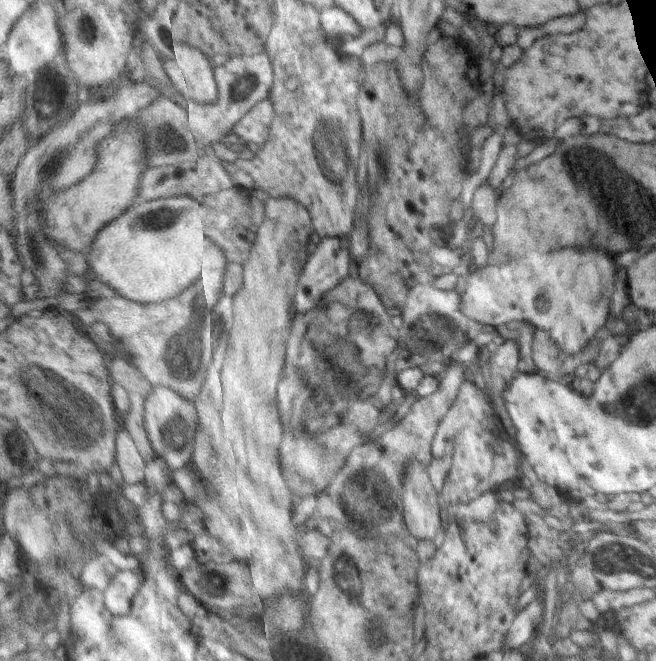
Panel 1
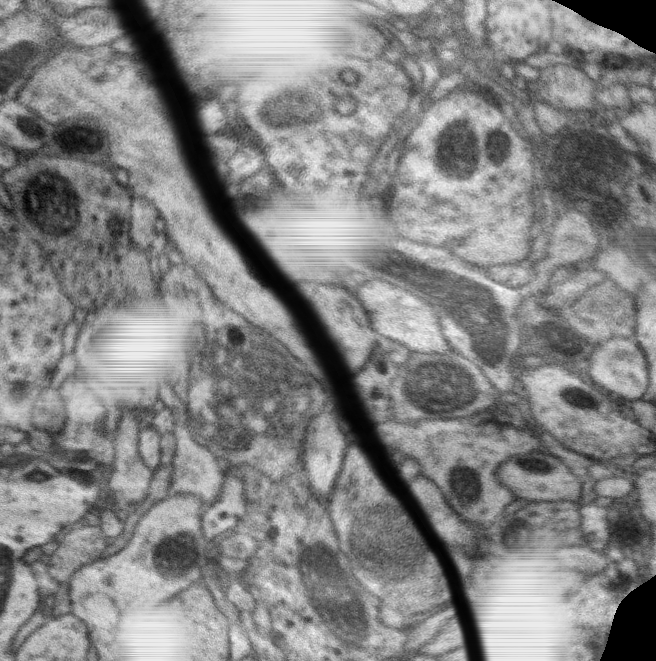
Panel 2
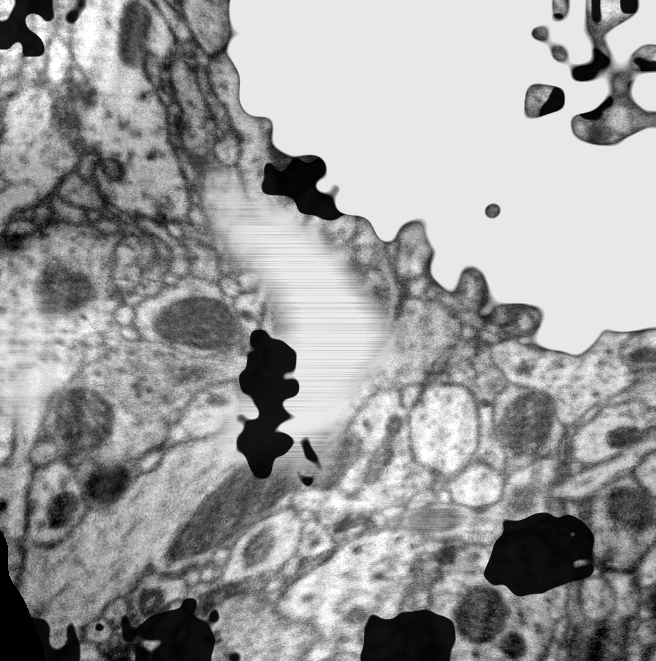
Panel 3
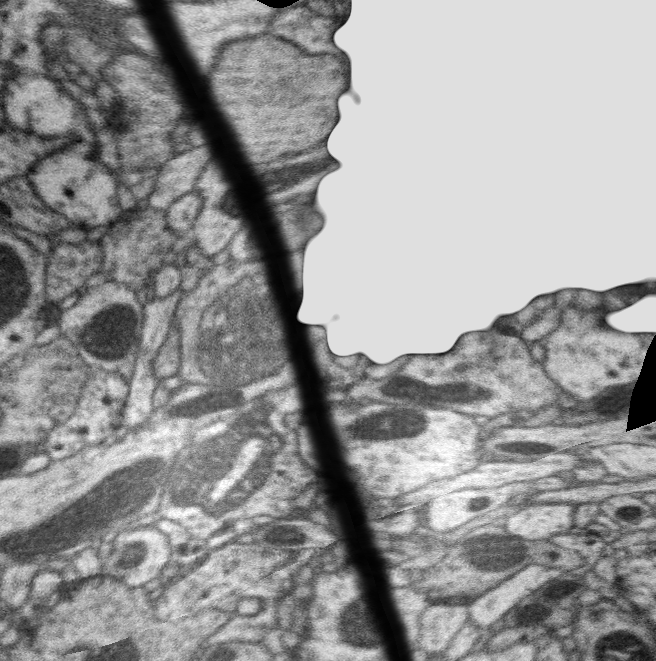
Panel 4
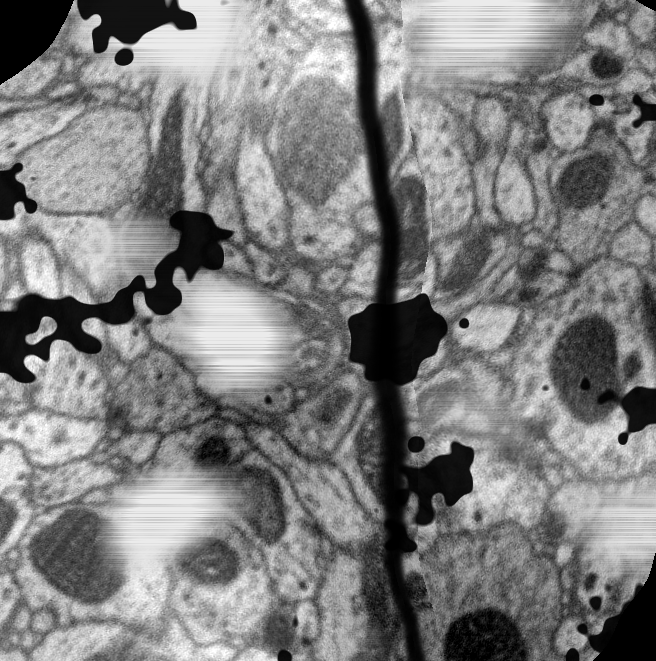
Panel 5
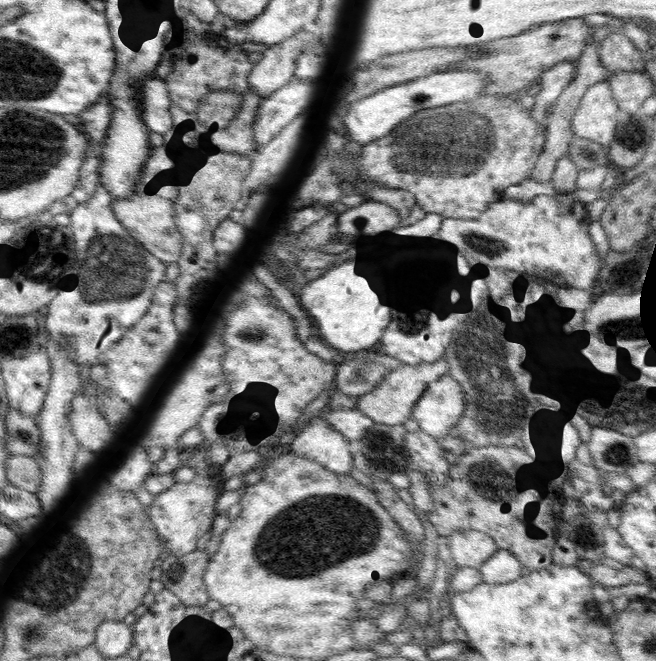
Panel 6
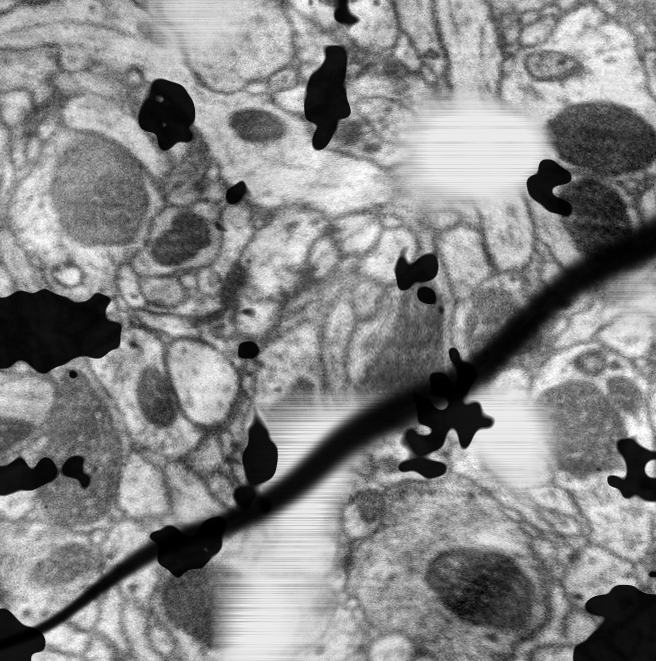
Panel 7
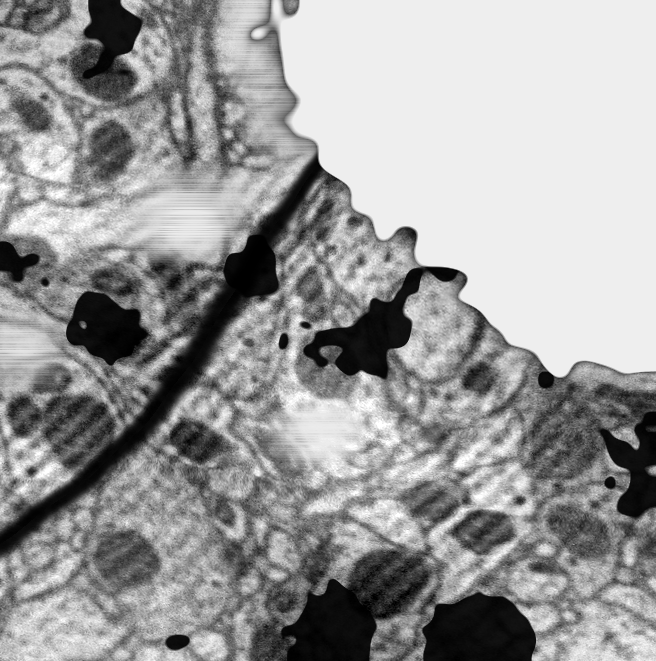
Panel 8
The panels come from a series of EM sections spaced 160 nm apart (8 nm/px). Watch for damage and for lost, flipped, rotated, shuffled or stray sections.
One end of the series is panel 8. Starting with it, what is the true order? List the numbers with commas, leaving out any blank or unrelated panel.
8, 7, 6, 5, 4, 3, 2, 1

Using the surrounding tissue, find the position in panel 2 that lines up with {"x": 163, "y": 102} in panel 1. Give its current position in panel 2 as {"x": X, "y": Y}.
{"x": 474, "y": 416}

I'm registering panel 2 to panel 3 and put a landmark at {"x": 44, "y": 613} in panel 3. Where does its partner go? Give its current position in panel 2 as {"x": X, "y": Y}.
{"x": 50, "y": 36}

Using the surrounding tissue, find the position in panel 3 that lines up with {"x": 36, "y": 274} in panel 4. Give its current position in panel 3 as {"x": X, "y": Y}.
{"x": 107, "y": 268}

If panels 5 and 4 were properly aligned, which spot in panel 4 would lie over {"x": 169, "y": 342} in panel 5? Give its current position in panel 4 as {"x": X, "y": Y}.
{"x": 204, "y": 226}

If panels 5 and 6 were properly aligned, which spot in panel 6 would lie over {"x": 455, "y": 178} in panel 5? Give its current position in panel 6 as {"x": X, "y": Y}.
{"x": 451, "y": 333}

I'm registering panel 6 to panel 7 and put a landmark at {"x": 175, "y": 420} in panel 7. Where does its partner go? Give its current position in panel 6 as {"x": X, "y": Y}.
{"x": 393, "y": 334}

